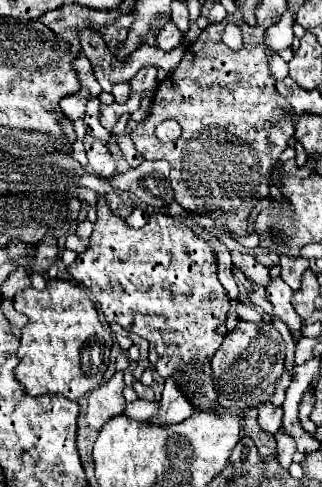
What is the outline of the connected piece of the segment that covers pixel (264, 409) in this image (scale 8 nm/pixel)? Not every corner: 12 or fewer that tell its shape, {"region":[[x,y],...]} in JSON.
{"region":[[259,404],[259,426],[275,434],[281,428],[283,408]]}

